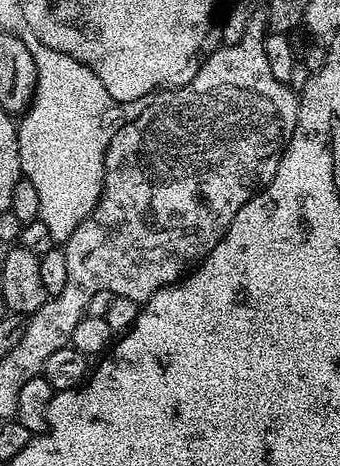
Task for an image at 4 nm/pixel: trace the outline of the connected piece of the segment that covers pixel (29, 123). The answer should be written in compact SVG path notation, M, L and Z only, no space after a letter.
M57 55L55 61L57 68L53 71L53 79L38 78L36 96L20 120L17 135L24 178L29 179L39 192L40 222L49 226L51 238L64 241L97 208L105 182L105 150L110 150L113 137L119 130L122 108L109 96L90 67L84 67L78 59L72 59L69 55Z

